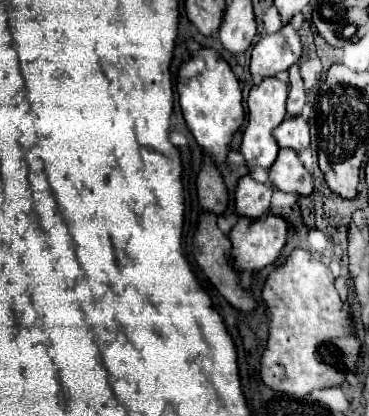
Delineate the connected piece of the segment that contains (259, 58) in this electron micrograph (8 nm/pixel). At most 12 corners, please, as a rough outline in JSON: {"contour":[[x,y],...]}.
{"contour":[[292,23],[252,49],[256,81],[290,69],[302,43]]}

